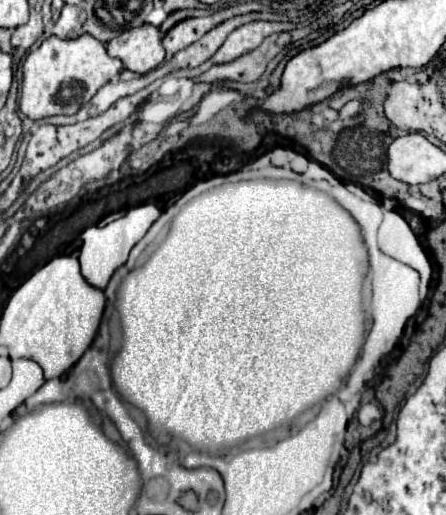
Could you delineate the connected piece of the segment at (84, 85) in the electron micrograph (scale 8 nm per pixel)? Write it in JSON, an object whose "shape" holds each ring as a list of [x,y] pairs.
{"shape":[[[82,34],[74,40],[48,36],[38,50],[26,56],[22,70],[20,110],[32,120],[42,120],[56,114],[76,114],[106,82],[114,80],[124,70],[124,64],[118,58],[108,56],[102,42],[90,34]]]}

